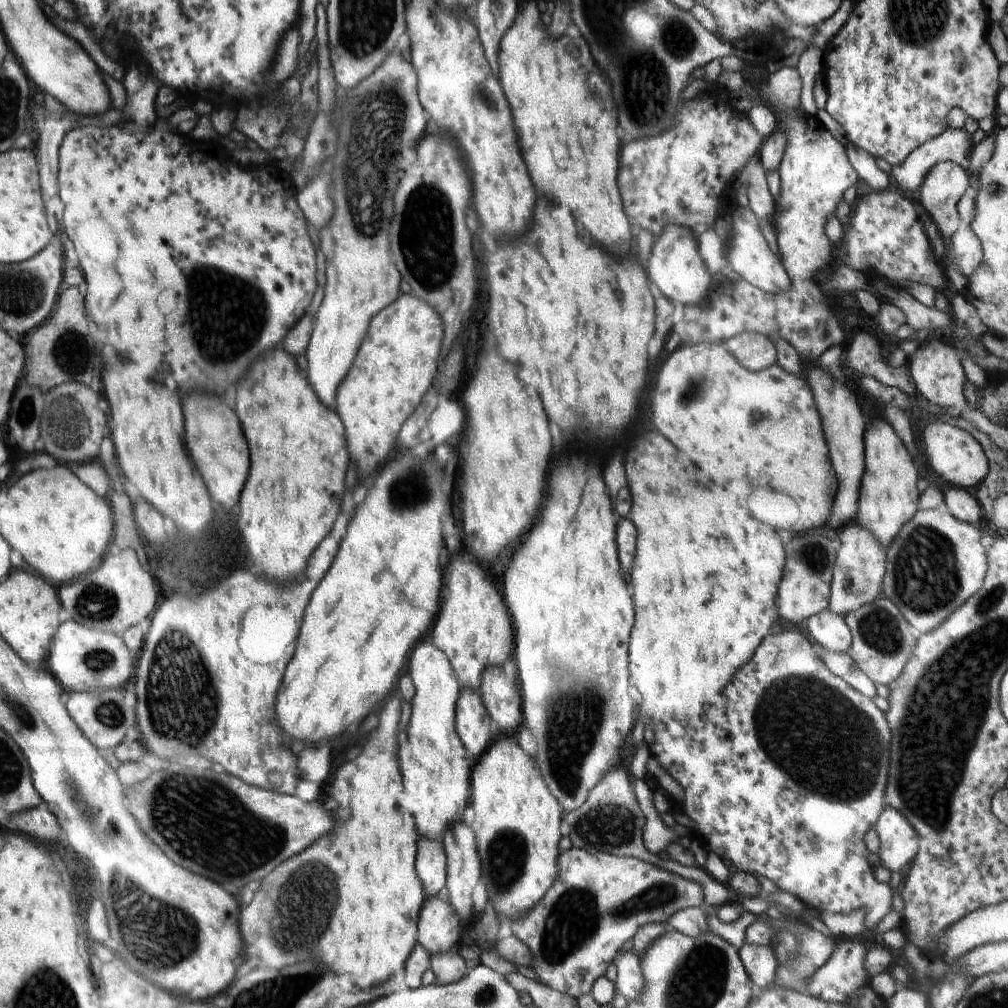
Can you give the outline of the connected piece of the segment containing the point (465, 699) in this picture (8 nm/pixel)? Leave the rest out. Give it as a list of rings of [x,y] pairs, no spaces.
[[[461,690],[456,706],[455,728],[464,746],[467,761],[474,764],[474,758],[488,750],[490,732],[494,730],[490,716],[486,714],[482,704],[480,690]]]

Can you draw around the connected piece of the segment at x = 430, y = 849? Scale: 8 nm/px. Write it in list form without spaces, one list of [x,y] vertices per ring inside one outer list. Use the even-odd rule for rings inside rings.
[[[419,838],[415,870],[418,880],[422,882],[425,898],[444,893],[447,878],[447,858],[440,841]]]

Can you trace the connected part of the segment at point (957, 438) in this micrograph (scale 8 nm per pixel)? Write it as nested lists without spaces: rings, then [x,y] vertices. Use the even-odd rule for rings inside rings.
[[[935,419],[926,427],[924,450],[932,471],[942,479],[945,486],[970,488],[980,485],[988,476],[988,460],[982,446],[967,431],[952,426],[947,421]]]

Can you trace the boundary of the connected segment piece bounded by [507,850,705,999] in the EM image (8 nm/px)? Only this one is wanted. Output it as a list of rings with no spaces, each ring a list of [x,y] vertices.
[[[568,850],[558,856],[558,878],[554,880],[554,886],[550,886],[550,890],[544,894],[538,906],[526,914],[526,918],[520,922],[509,922],[507,931],[532,952],[532,966],[529,968],[540,983],[580,999],[580,996],[592,992],[598,978],[606,976],[608,964],[615,960],[624,944],[632,940],[642,926],[667,924],[680,910],[704,904],[704,890],[698,882],[686,880],[676,871],[657,865],[654,861]]]

